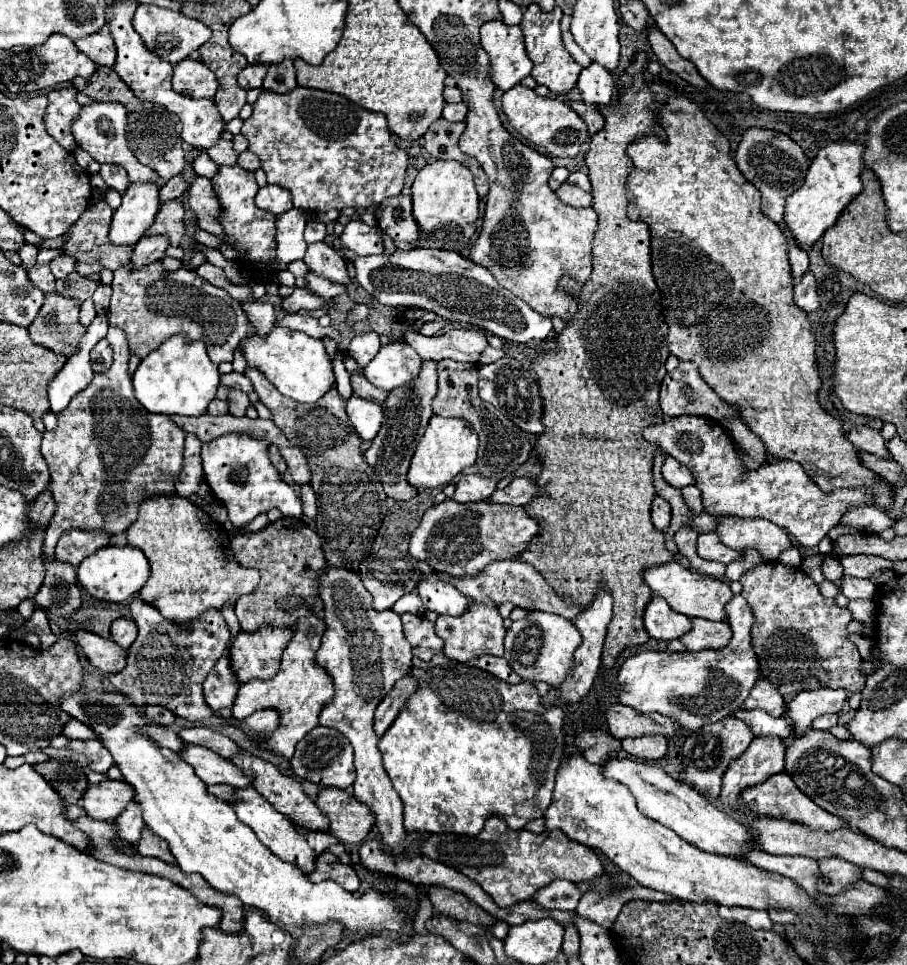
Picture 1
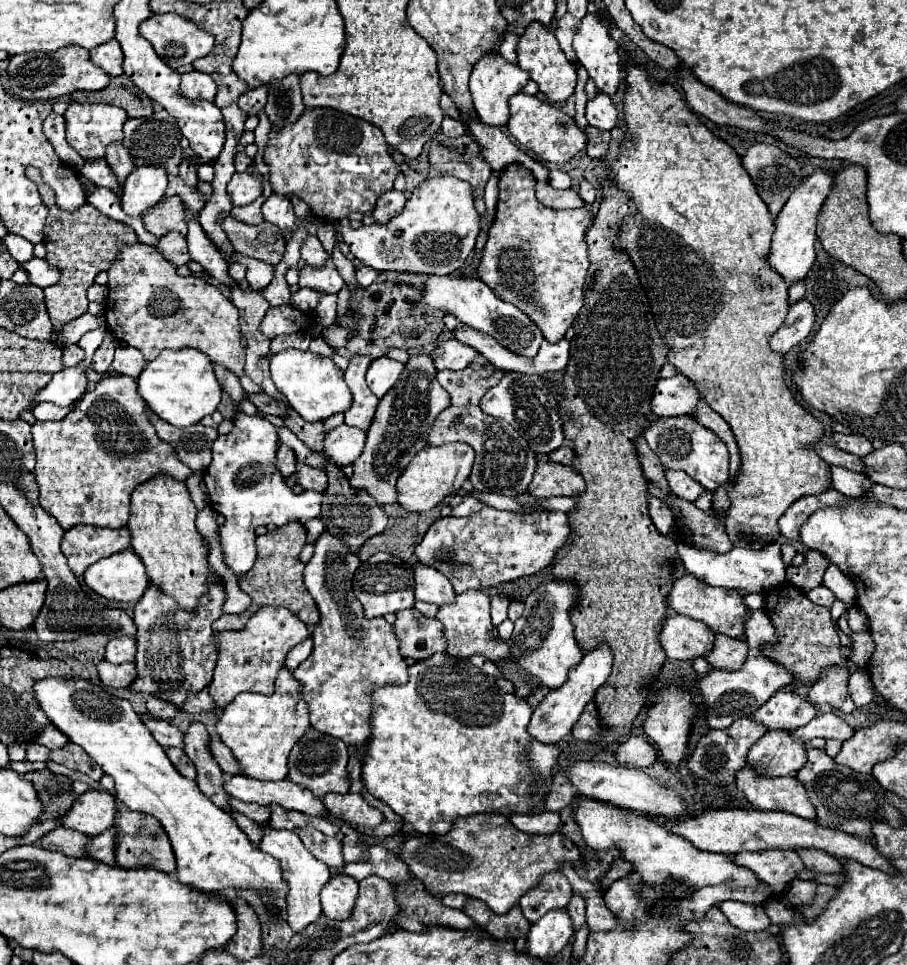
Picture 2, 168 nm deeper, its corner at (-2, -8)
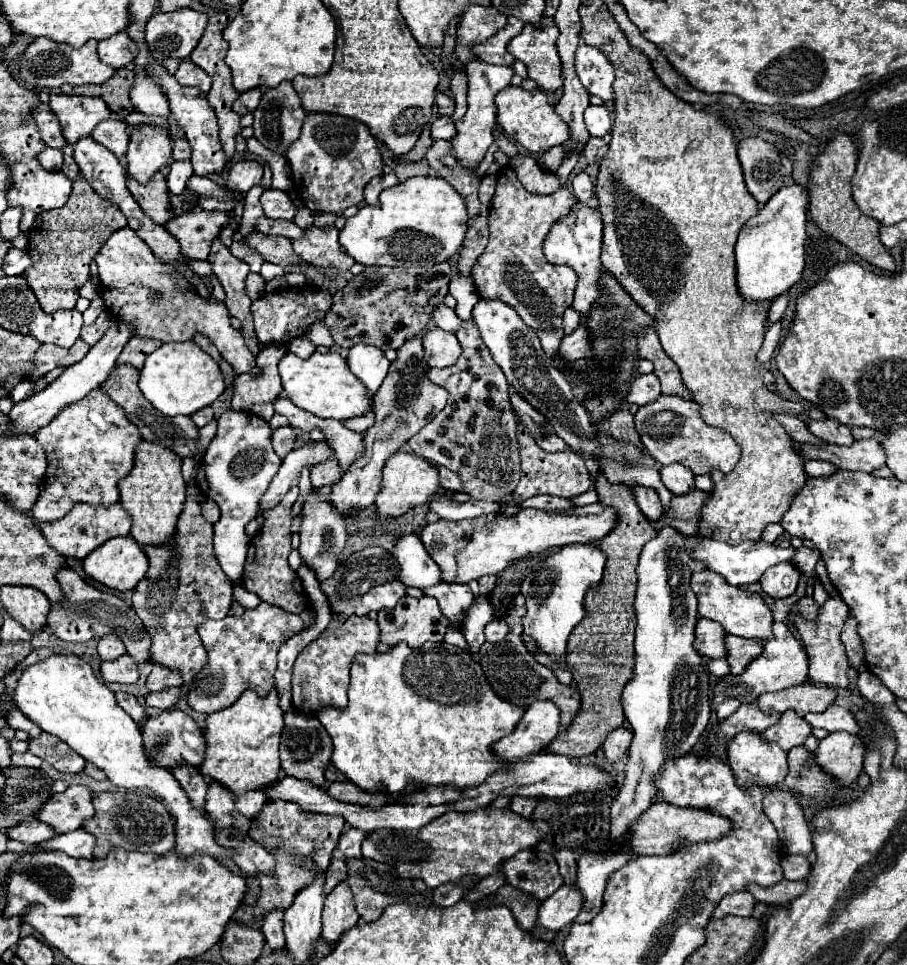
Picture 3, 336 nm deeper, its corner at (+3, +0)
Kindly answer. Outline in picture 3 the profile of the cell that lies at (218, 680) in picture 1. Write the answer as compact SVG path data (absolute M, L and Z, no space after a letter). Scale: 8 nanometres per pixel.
M170 688L162 690L160 694L146 694L146 706L156 706L156 708L174 708L180 700L180 688Z

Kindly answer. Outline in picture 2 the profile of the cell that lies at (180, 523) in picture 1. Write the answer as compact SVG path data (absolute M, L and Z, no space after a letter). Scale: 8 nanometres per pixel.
M159 474L143 482L131 494L131 516L127 522L133 536L131 548L145 564L151 584L173 596L185 610L193 610L199 596L203 596L209 586L207 548L195 528L195 516L197 508L191 502L185 482L179 482L169 474Z

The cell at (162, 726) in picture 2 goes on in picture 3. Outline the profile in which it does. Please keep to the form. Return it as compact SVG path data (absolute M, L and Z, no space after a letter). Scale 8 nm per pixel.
M116 692L116 698L118 698L118 704L134 718L134 722L138 722L138 726L142 726L148 718L148 712L146 708L132 696L132 694L126 694L126 692Z

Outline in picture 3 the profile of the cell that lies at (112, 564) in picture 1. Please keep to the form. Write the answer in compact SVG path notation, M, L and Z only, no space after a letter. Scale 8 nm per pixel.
M130 536L104 542L82 564L90 578L118 592L134 590L148 570L148 558L142 546L134 544Z

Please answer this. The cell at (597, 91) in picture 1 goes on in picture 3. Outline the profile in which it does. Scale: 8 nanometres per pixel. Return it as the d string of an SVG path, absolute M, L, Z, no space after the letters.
M602 104L602 106L588 106L584 110L584 122L586 122L586 128L592 136L606 136L612 128L612 118L610 118L610 112L608 108Z

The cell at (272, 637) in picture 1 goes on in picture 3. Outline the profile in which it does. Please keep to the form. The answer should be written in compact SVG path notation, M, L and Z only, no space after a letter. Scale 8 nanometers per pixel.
M260 602L256 608L246 610L242 616L206 620L198 626L198 634L208 652L208 666L202 670L202 674L198 674L198 678L194 678L194 686L188 688L188 704L196 712L212 714L234 704L246 688L254 690L258 696L266 696L274 686L278 646L302 628L304 622L300 616L268 602Z

